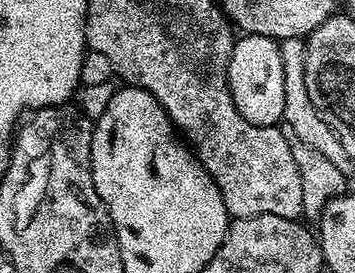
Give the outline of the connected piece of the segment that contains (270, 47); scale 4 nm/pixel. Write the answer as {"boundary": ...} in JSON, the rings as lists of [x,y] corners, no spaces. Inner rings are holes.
{"boundary":[[[245,33],[235,38],[228,68],[228,86],[234,107],[238,107],[242,119],[252,125],[279,126],[286,107],[285,80],[280,42],[275,37]]]}

